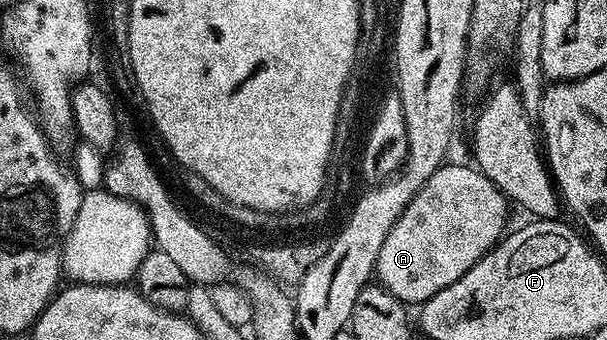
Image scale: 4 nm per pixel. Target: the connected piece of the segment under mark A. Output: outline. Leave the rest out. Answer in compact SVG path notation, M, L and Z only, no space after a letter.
M444 163L440 169L433 171L433 175L429 175L421 191L413 195L397 223L393 223L389 235L385 235L385 243L381 243L381 251L377 255L374 276L378 284L389 290L397 300L411 307L428 301L433 295L437 295L437 291L449 287L449 283L457 283L457 279L461 279L461 275L465 275L469 267L476 265L489 250L499 244L508 228L507 196L478 168L470 164L451 164Z

